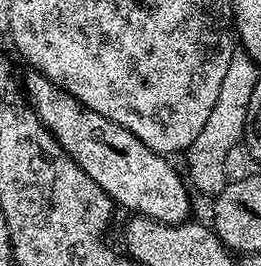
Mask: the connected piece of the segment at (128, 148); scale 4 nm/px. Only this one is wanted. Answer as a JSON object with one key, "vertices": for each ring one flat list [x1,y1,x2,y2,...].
{"vertices":[[26,69,25,82,23,78,23,94,33,111,48,129,55,140,107,192,118,207,133,210,134,215,150,218,156,222,165,222,175,226,186,221,189,214,190,187,186,179,177,175,168,157,156,154,147,144,135,137,127,128,107,120,107,116,99,116,99,112,91,112,79,100,75,100,66,90,61,90,47,76,38,70]]}

